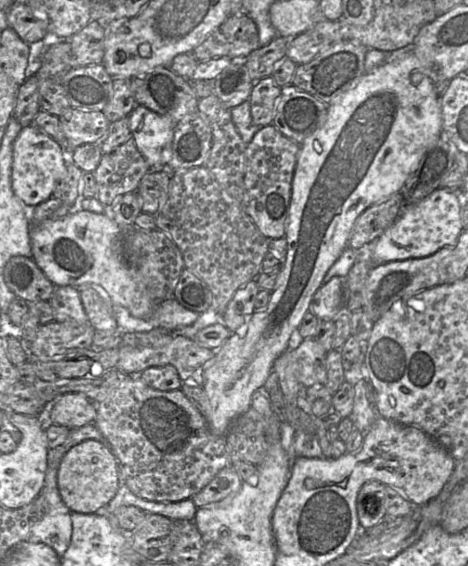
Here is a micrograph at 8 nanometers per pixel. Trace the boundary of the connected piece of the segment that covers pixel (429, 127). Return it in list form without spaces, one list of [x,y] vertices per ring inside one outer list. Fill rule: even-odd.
[[[411,48],[392,51],[390,58],[385,61],[383,65],[373,69],[371,72],[365,73],[350,90],[343,94],[335,103],[328,106],[326,119],[323,125],[317,128],[300,145],[292,179],[289,215],[286,219],[286,231],[284,236],[287,242],[286,258],[284,263],[281,265],[281,270],[276,279],[275,287],[271,291],[269,302],[264,311],[255,311],[252,314],[242,330],[232,333],[229,336],[224,344],[216,350],[214,358],[204,369],[204,382],[202,388],[210,403],[209,415],[205,416],[205,419],[209,430],[214,435],[224,437],[234,420],[251,407],[251,397],[255,391],[263,388],[272,371],[274,361],[284,351],[292,346],[294,338],[297,337],[297,329],[305,314],[309,312],[311,301],[318,288],[323,284],[324,277],[332,265],[341,256],[343,251],[349,247],[349,238],[357,218],[370,206],[376,203],[385,202],[392,195],[402,190],[410,175],[417,169],[418,164],[428,147],[442,137],[442,130],[443,118],[440,106],[440,97],[434,89],[433,81],[429,76],[423,73],[423,66],[420,64],[417,56]]]

